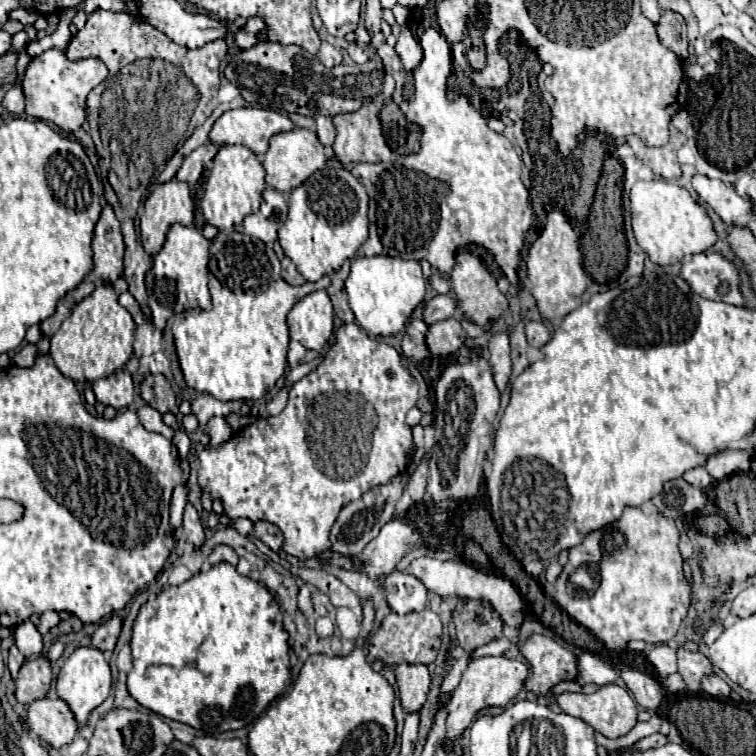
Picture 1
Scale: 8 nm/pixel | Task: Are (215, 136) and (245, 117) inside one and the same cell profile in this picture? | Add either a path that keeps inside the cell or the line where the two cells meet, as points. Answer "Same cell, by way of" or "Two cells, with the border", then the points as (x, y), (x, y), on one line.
Same cell, by way of (242, 130)

